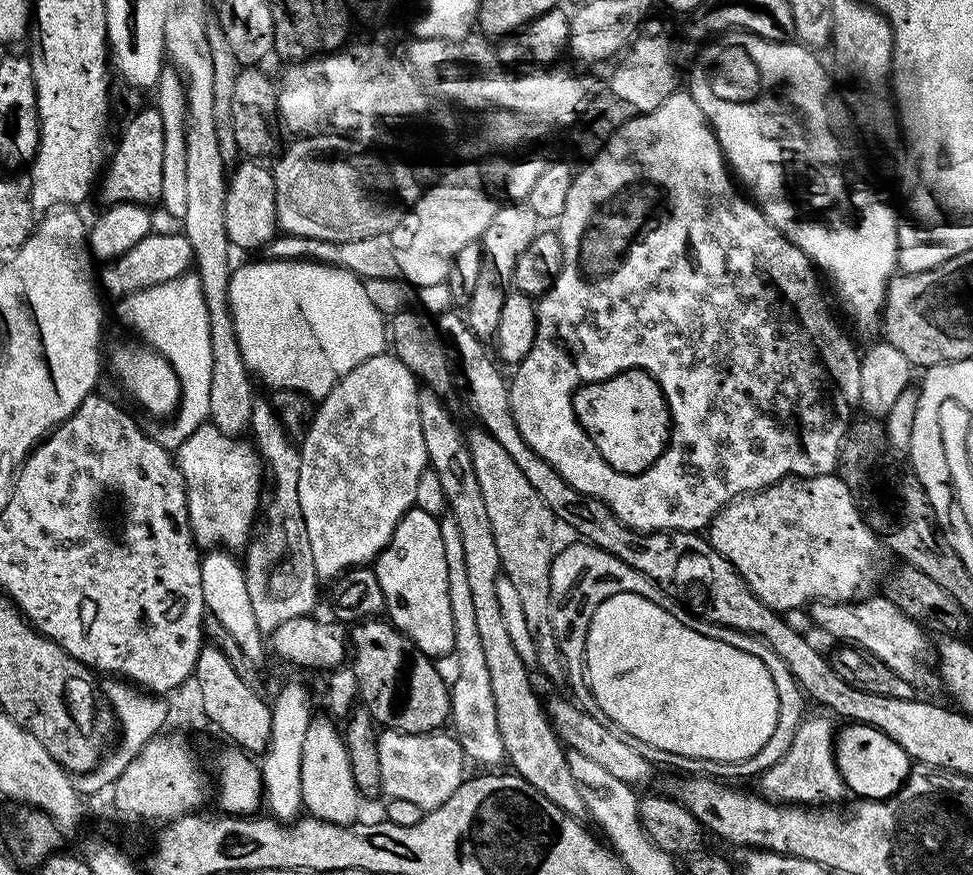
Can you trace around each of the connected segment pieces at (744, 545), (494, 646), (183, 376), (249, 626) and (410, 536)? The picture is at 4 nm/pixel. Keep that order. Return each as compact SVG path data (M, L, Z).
M838 474L831 476L788 476L784 480L778 481L777 484L771 484L762 490L738 496L713 518L706 529L706 538L711 547L718 550L720 556L726 558L742 574L743 580L750 586L751 592L759 601L765 602L766 606L781 614L788 614L788 611L800 608L804 604L806 606L823 600L829 603L847 603L855 599L864 599L881 585L883 576L892 566L891 552L882 539L872 531L872 527L865 522L864 513L852 497L850 486L846 486L846 482L842 482L842 478Z
M428 387L420 388L419 421L428 455L427 467L431 474L436 475L436 484L448 499L447 509L458 522L458 532L462 534L474 619L482 641L482 654L486 654L486 670L490 670L490 690L494 694L494 712L498 714L498 734L502 734L504 754L507 763L512 763L511 771L515 775L546 794L554 806L580 818L585 815L586 809L582 794L574 782L574 774L570 774L568 752L552 729L545 705L532 689L532 680L528 677L529 665L518 658L518 650L514 650L514 642L510 642L510 634L506 630L506 621L502 619L502 609L498 607L498 578L502 571L494 530L490 526L478 477L474 474L474 462L470 458L465 433L462 428L460 432L459 424L444 404L447 404L445 397L434 394Z
M185 274L170 282L138 290L119 301L120 316L137 332L139 339L152 351L166 358L180 383L180 404L170 422L164 422L154 438L163 448L180 447L198 426L209 423L208 395L210 394L210 326L206 302L202 298L200 279L195 274Z
M208 550L200 561L202 570L202 598L205 609L226 628L227 633L238 642L246 660L260 662L266 652L266 636L260 632L253 607L250 606L249 591L244 577L245 565L235 560L228 550Z
M413 506L401 518L387 548L376 556L374 567L382 586L387 619L412 641L415 648L430 657L439 658L447 652L449 655L456 647L454 614L450 614L450 590L446 586L446 554L442 551L440 522L435 515L432 517L426 509L420 507Z

